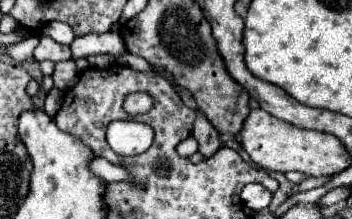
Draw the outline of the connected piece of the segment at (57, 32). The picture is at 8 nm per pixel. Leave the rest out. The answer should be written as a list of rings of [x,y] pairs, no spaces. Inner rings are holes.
[[[59,21],[45,25],[43,33],[49,35],[49,37],[53,37],[59,43],[65,43],[65,45],[70,45],[75,38],[72,28],[67,23],[59,23]]]

